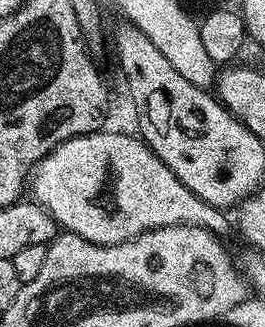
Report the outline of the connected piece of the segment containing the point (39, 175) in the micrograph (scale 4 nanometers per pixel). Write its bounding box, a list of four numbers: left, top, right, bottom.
[28,130,232,244]

